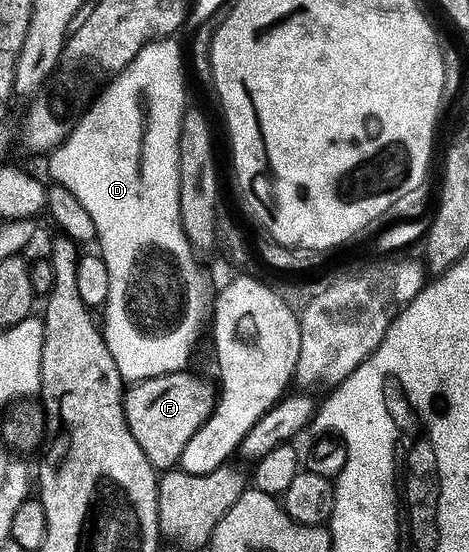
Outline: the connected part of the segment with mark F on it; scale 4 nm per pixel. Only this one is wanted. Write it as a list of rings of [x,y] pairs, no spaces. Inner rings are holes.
[[[185,370],[135,383],[123,397],[129,430],[159,472],[169,472],[181,463],[184,450],[217,406],[215,387],[213,390],[206,381],[190,373]]]

